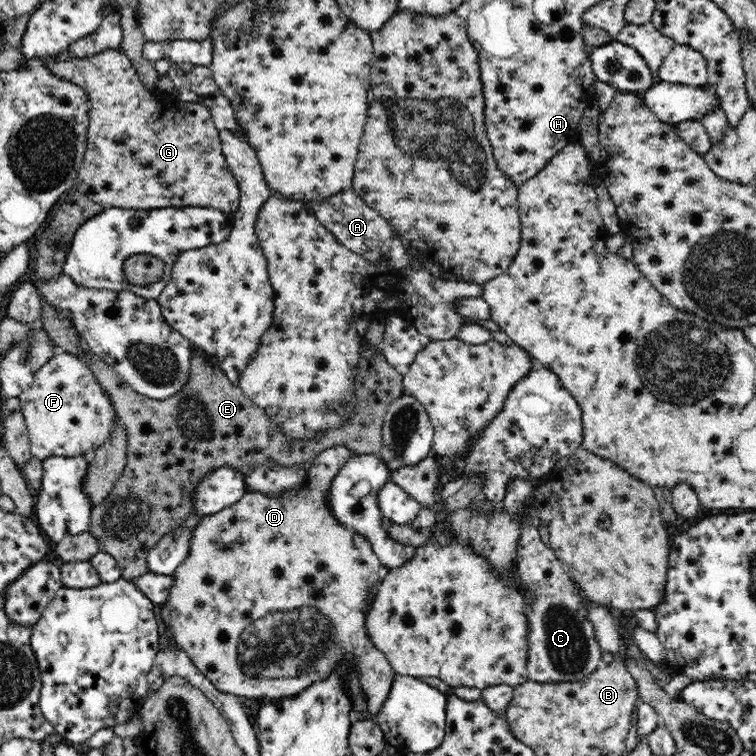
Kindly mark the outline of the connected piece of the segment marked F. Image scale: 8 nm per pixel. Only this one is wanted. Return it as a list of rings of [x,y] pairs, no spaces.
[[[63,350],[56,351],[56,354],[34,373],[33,383],[17,397],[21,404],[19,410],[27,424],[31,453],[41,461],[48,456],[80,454],[90,457],[92,452],[109,437],[111,421],[117,416],[111,399],[106,398],[103,386],[98,382],[88,363]]]

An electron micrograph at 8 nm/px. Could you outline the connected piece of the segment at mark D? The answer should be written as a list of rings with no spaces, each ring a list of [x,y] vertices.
[[[344,446],[327,448],[309,463],[303,480],[298,485],[279,493],[248,490],[240,502],[234,506],[213,515],[203,515],[199,524],[193,529],[193,546],[190,548],[190,554],[185,563],[173,575],[174,584],[165,605],[168,607],[168,617],[171,620],[170,629],[173,634],[173,642],[176,641],[177,646],[186,652],[194,666],[198,667],[198,670],[221,692],[247,699],[260,699],[261,697],[281,699],[286,696],[295,696],[298,695],[298,692],[303,692],[308,686],[315,684],[316,681],[324,680],[327,674],[337,667],[339,657],[343,653],[350,653],[358,660],[356,674],[358,674],[358,680],[364,694],[368,697],[369,713],[372,718],[382,708],[383,701],[390,693],[391,684],[396,674],[390,663],[387,662],[386,656],[374,646],[367,633],[368,616],[366,615],[365,601],[367,596],[370,596],[370,588],[377,588],[380,585],[380,568],[383,565],[374,553],[368,537],[354,532],[353,529],[346,528],[333,515],[332,508],[329,508],[331,484],[340,469],[346,464],[346,460],[353,455],[353,452]]]

